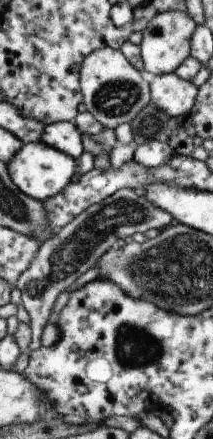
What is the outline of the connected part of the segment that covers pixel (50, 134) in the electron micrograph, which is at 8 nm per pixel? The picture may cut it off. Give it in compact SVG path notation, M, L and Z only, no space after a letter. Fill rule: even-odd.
M73 121L44 125L40 141L74 159L78 158L84 151L81 134Z

